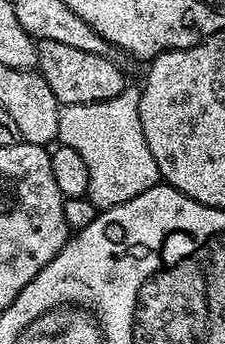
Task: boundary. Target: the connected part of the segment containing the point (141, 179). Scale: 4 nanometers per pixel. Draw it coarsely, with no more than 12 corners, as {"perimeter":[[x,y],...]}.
{"perimeter":[[139,91],[62,106],[99,211],[159,185]]}

